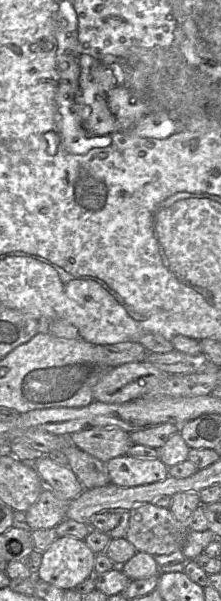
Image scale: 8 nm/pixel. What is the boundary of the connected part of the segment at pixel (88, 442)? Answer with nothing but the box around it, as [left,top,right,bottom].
[69,427,133,462]

